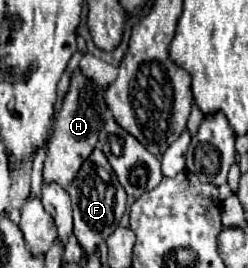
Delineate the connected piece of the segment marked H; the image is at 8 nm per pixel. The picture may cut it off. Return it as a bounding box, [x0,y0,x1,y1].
[43,71,107,187]

